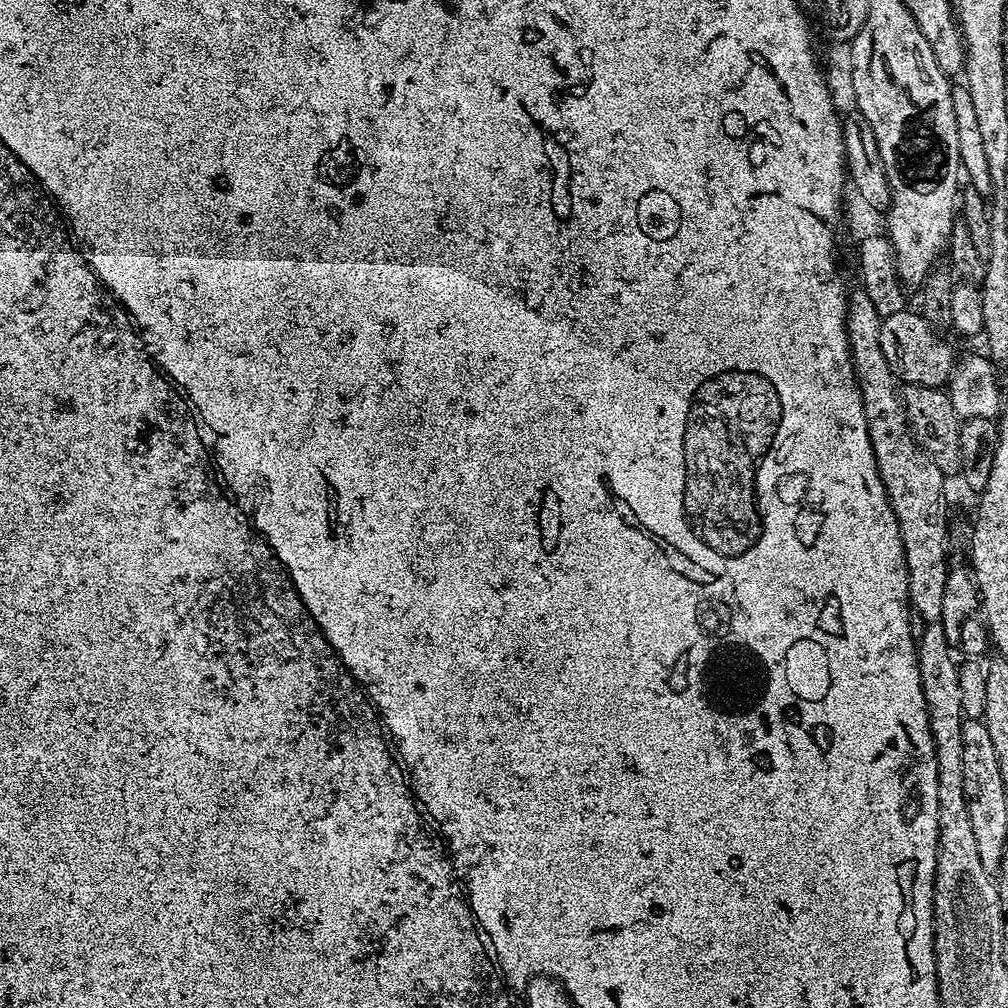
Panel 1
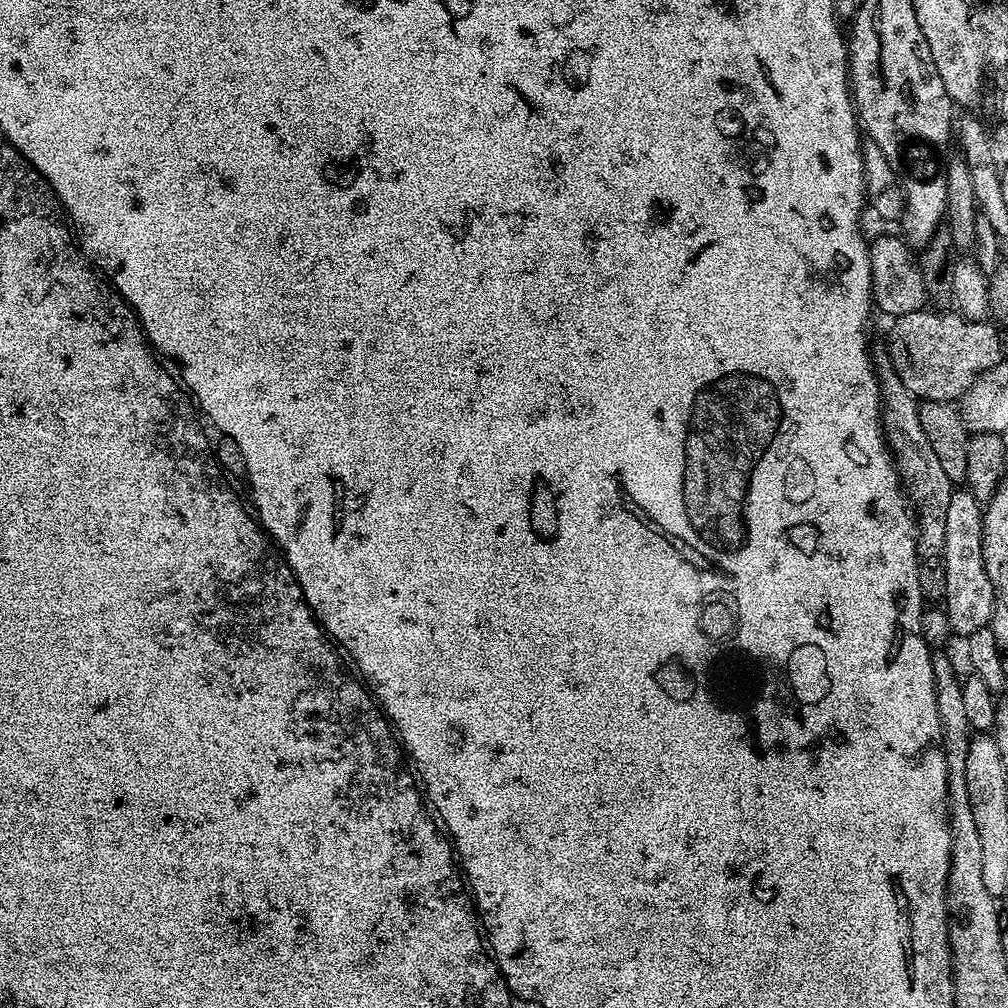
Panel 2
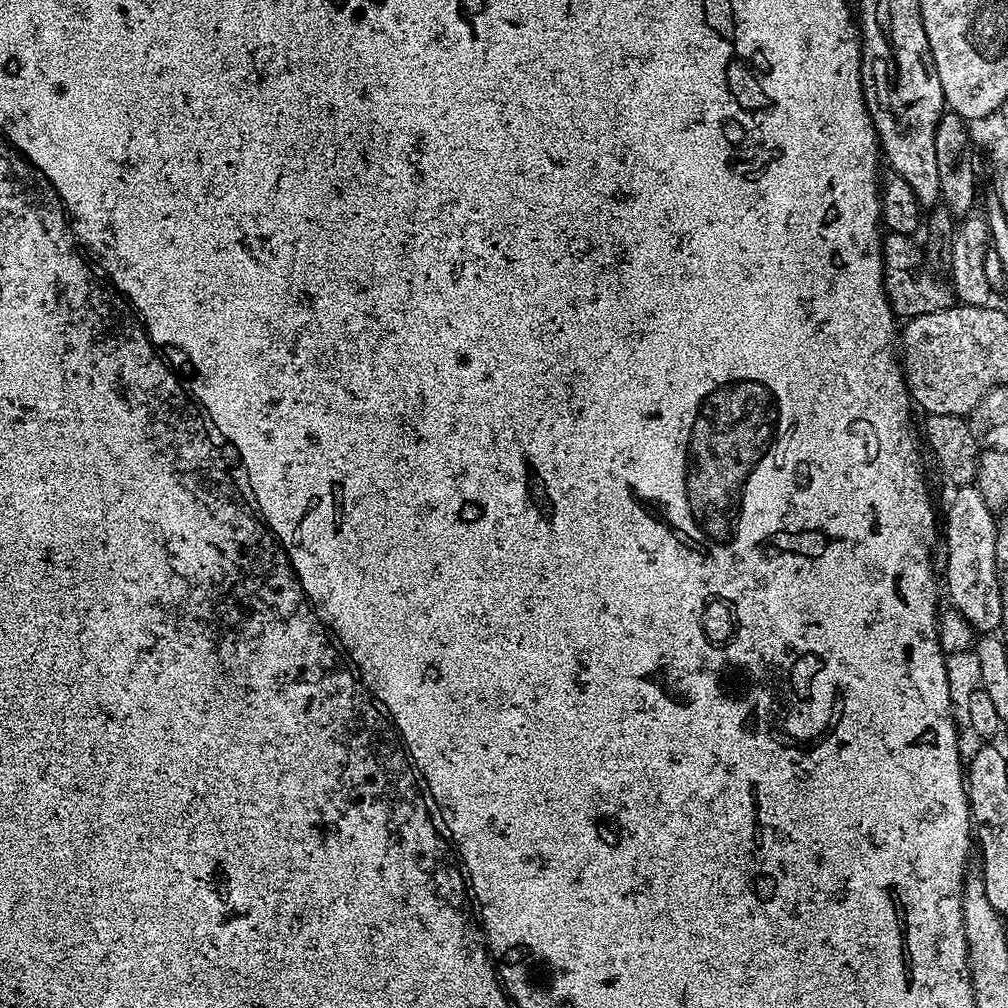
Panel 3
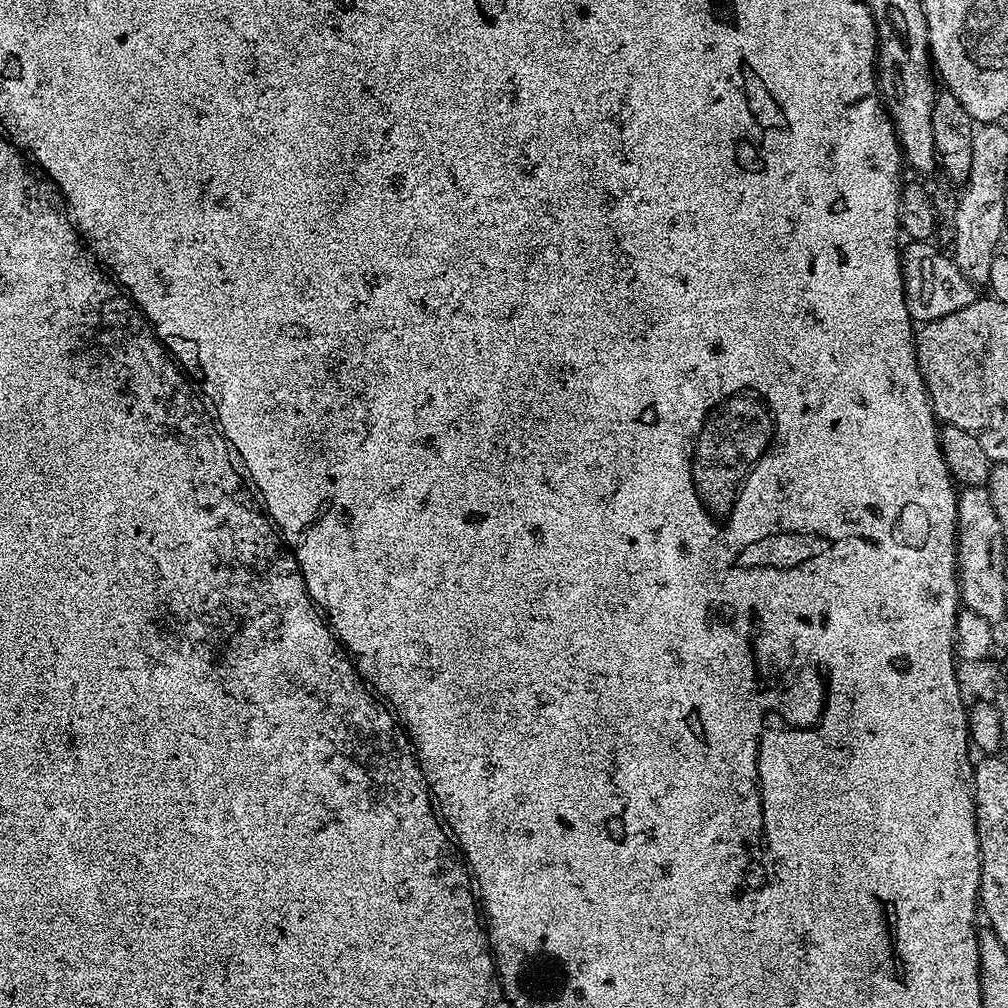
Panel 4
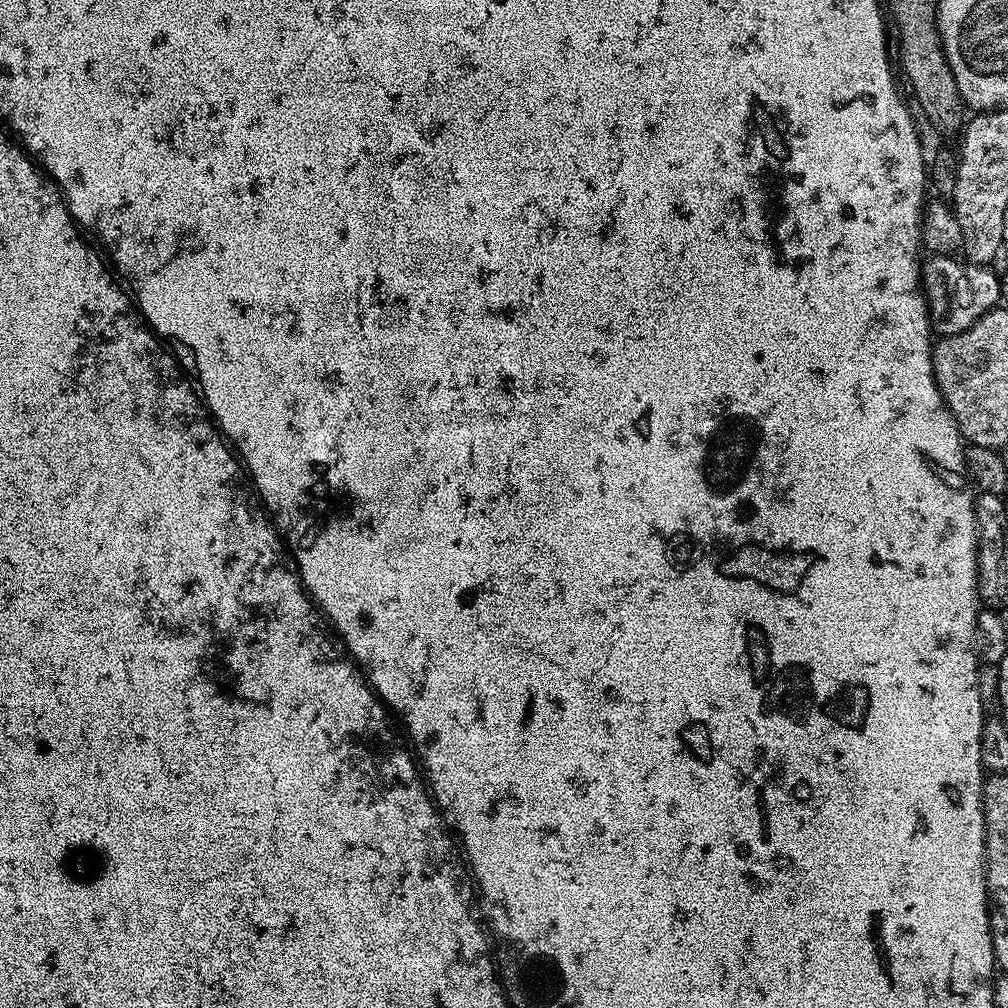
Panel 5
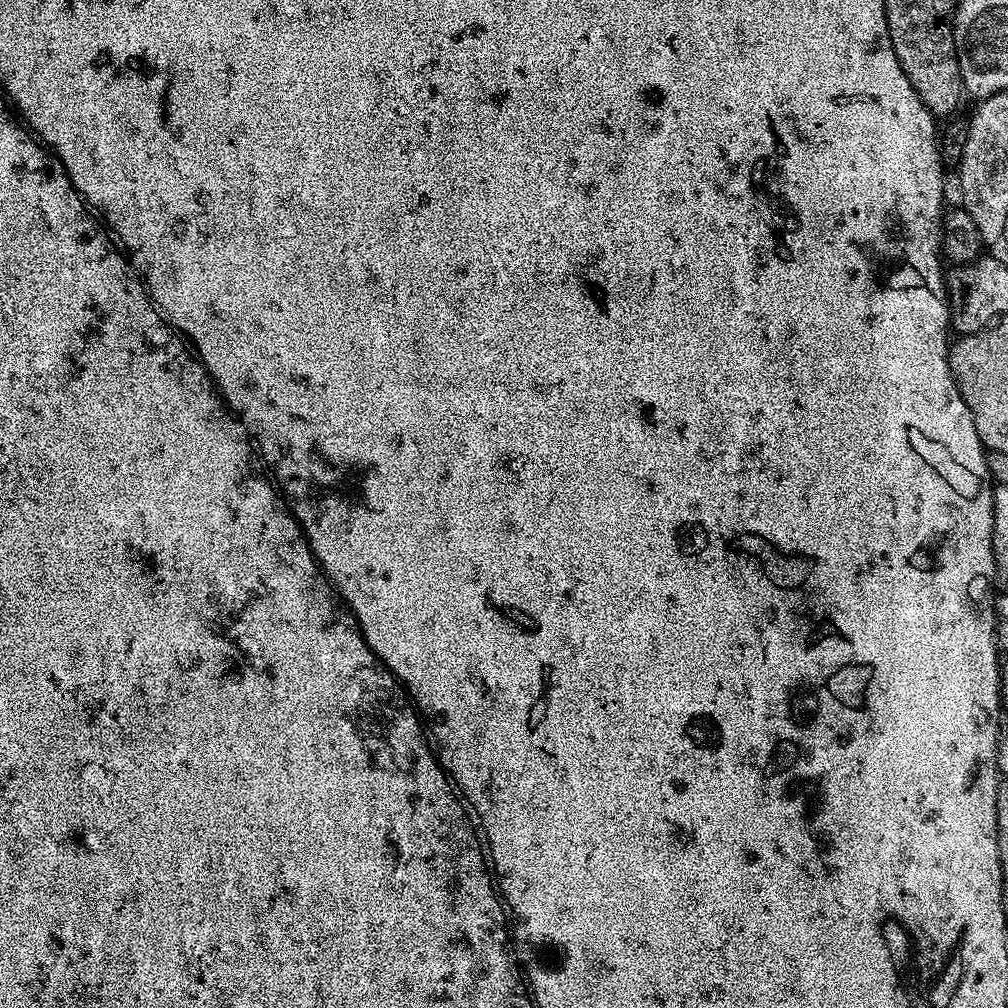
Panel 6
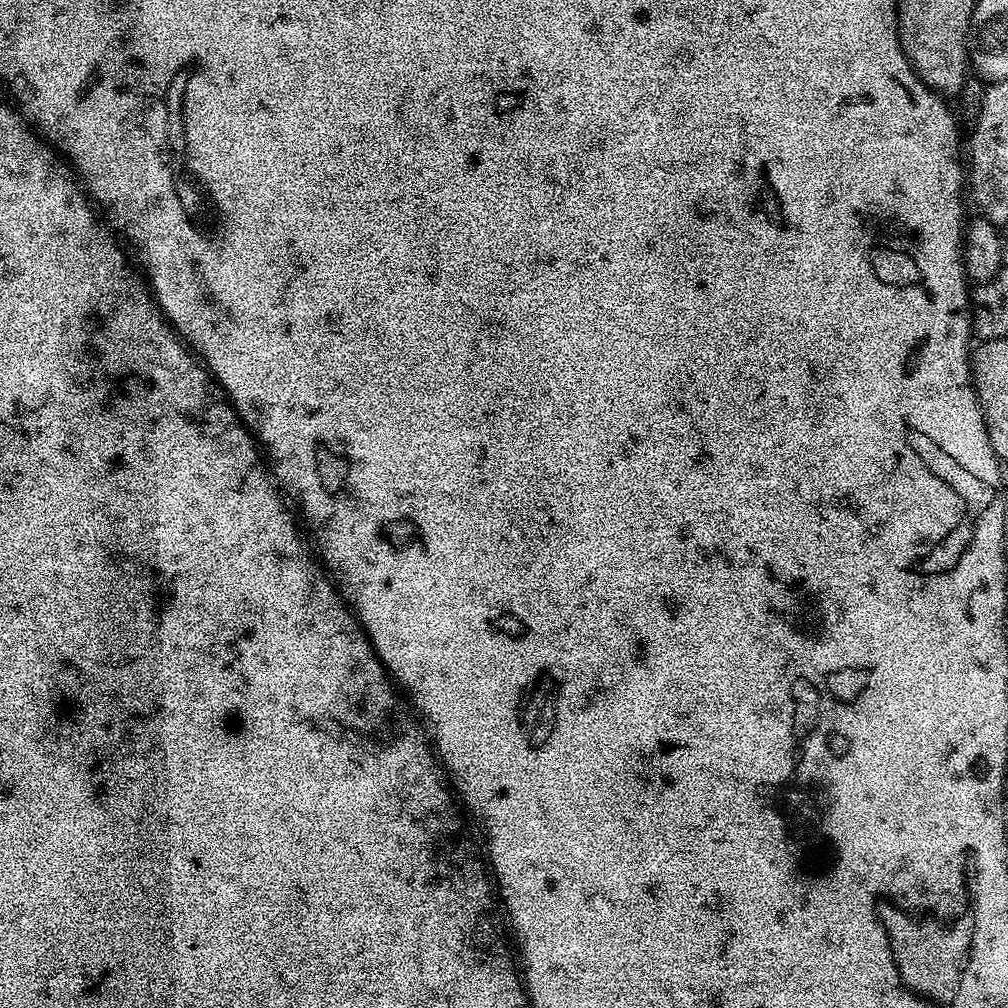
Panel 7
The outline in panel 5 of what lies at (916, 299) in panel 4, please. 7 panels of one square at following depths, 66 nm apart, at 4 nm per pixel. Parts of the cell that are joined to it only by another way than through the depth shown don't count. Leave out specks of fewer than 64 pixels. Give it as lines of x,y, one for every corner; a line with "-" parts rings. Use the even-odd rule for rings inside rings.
932,254
927,258
920,269
920,282
933,321
945,320
952,332
961,332
1000,304
1000,276
992,273
991,267
963,264
952,254

